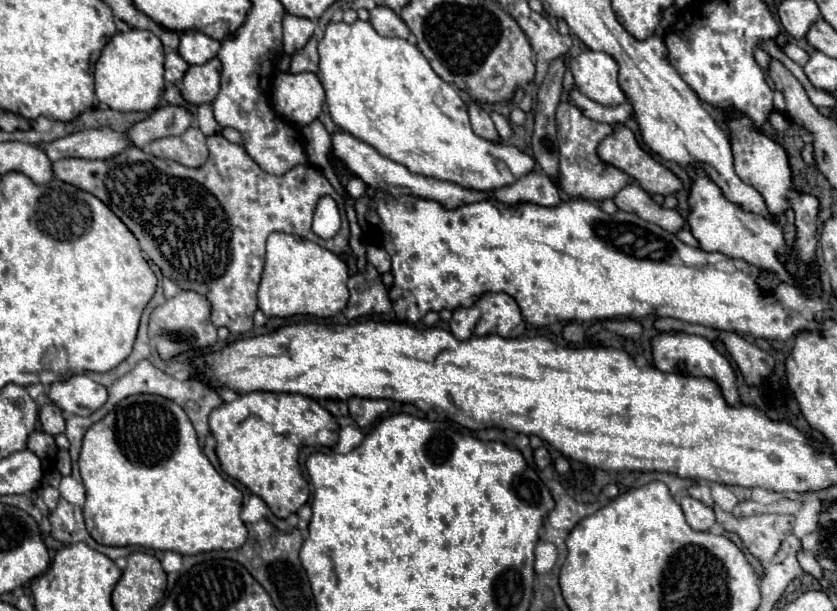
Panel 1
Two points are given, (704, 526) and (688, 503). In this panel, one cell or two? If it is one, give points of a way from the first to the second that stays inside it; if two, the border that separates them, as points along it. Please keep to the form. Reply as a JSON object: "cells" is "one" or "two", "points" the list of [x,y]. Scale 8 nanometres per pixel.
{"cells":"one","points":[[689,515]]}

